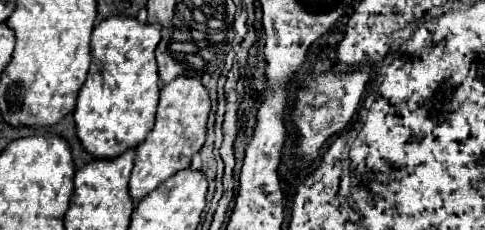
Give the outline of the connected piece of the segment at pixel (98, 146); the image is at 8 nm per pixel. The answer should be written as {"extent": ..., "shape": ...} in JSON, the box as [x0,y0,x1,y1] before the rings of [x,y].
{"extent":[74,16,160,158],"shape":[[[110,16],[102,22],[96,24],[92,32],[92,56],[94,62],[90,66],[88,78],[78,94],[76,100],[76,110],[74,110],[74,120],[76,120],[76,130],[78,138],[82,140],[84,148],[96,156],[96,158],[114,158],[122,154],[126,148],[138,146],[146,134],[154,126],[154,116],[156,116],[156,104],[158,104],[158,68],[156,68],[156,56],[154,50],[160,42],[160,24],[150,24],[150,22],[140,22],[134,16]]]}

